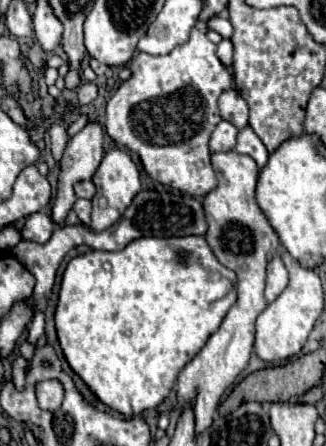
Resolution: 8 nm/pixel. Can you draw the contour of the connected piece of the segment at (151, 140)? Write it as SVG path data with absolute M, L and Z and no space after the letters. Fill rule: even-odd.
M196 28L190 32L190 40L174 48L166 56L152 56L138 52L132 62L132 78L122 82L116 94L108 100L106 106L106 134L120 146L136 152L148 176L160 184L172 186L180 192L186 192L194 198L204 198L218 184L216 172L210 164L208 140L210 132L222 120L218 116L218 98L232 86L232 76L220 64L216 56L216 44L208 40L206 34Z

